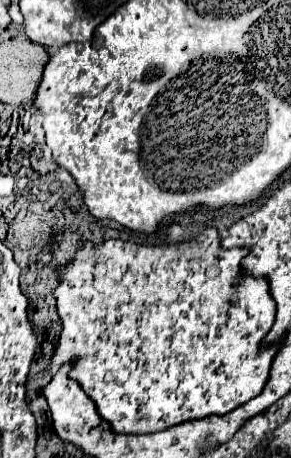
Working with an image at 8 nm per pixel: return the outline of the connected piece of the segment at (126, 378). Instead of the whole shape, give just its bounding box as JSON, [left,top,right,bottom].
[52,227,274,435]

